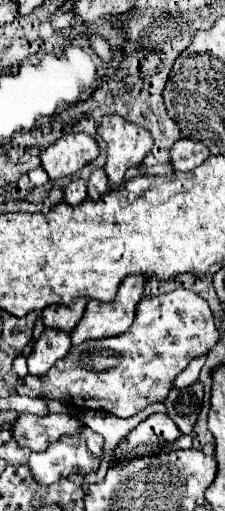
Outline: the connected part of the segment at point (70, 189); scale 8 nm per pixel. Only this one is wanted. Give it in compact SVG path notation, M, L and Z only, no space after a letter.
M74 180L64 188L64 200L70 206L78 206L86 200L86 182L84 180Z

